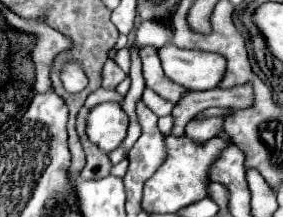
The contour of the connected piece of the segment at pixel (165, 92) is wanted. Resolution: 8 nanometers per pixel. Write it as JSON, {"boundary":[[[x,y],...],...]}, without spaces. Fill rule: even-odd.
{"boundary":[[[154,47],[142,49],[140,51],[140,59],[142,59],[142,73],[144,73],[146,85],[152,87],[160,97],[176,103],[186,89],[178,87],[176,83],[170,83],[170,79],[166,79],[164,71],[160,67],[160,59],[156,55],[156,49]]]}

